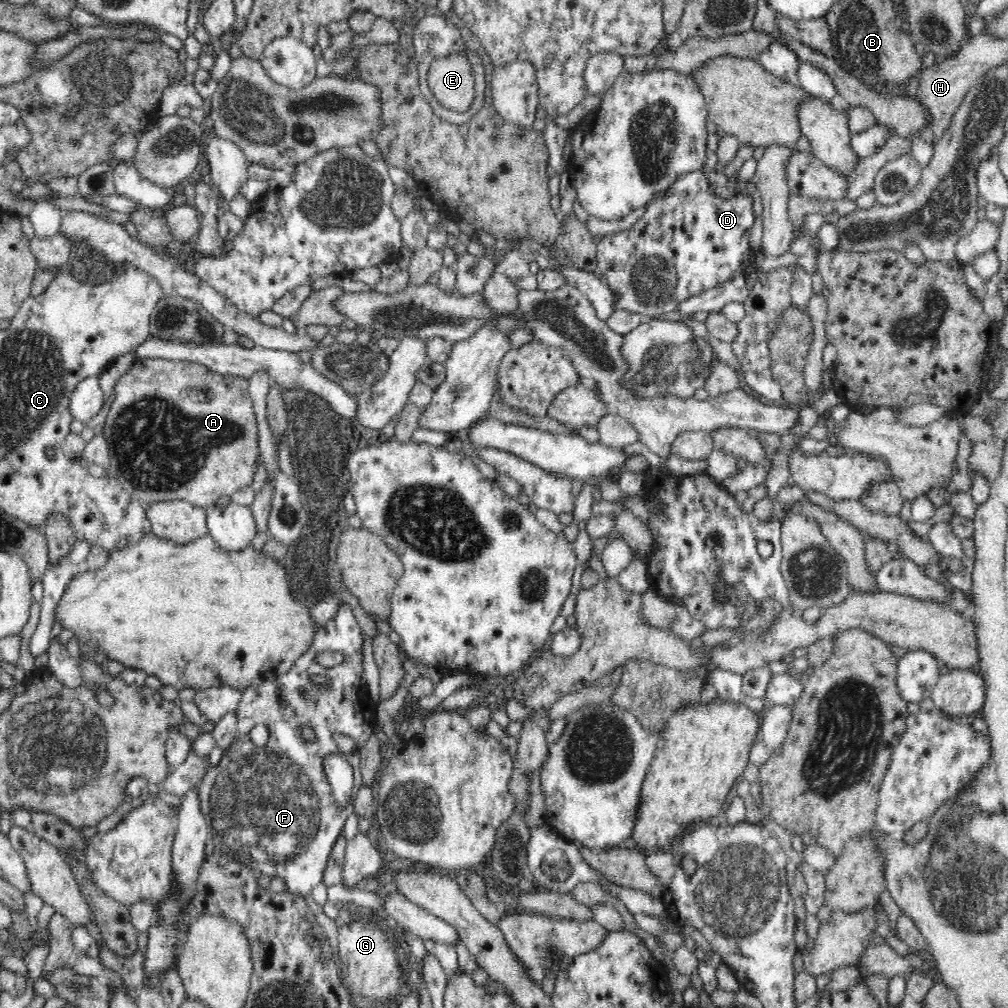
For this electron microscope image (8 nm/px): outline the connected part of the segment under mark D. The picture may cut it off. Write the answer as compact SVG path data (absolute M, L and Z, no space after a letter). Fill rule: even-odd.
M701 169L678 176L668 190L648 201L643 216L631 228L601 237L597 244L596 267L606 276L606 283L613 290L615 311L636 312L654 321L660 314L676 312L680 302L742 276L744 262L750 256L748 242L755 218L753 199L748 192L728 199L714 196L705 175Z

